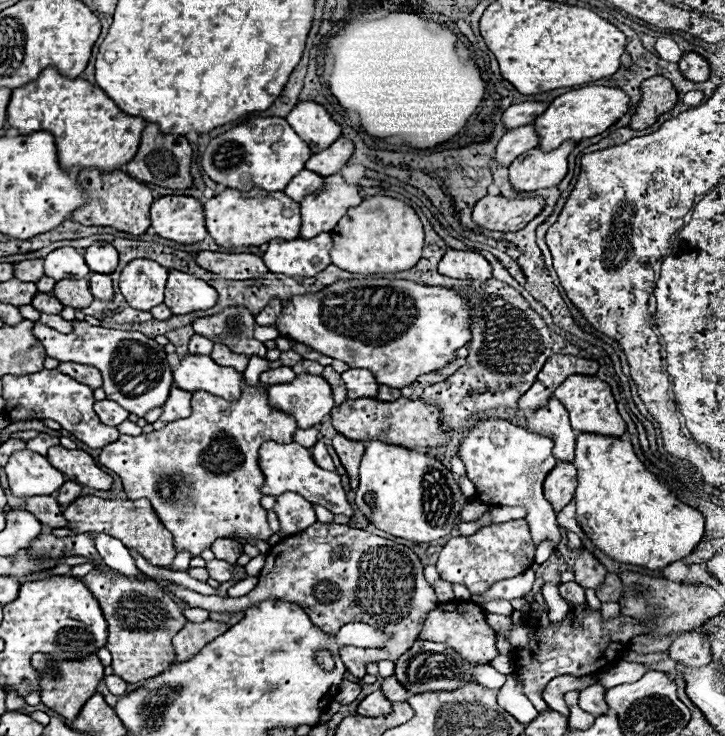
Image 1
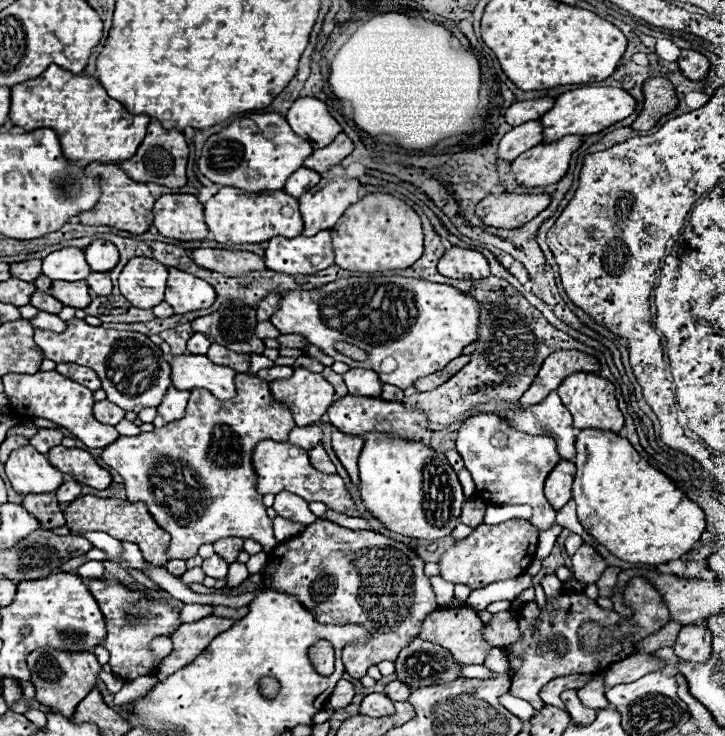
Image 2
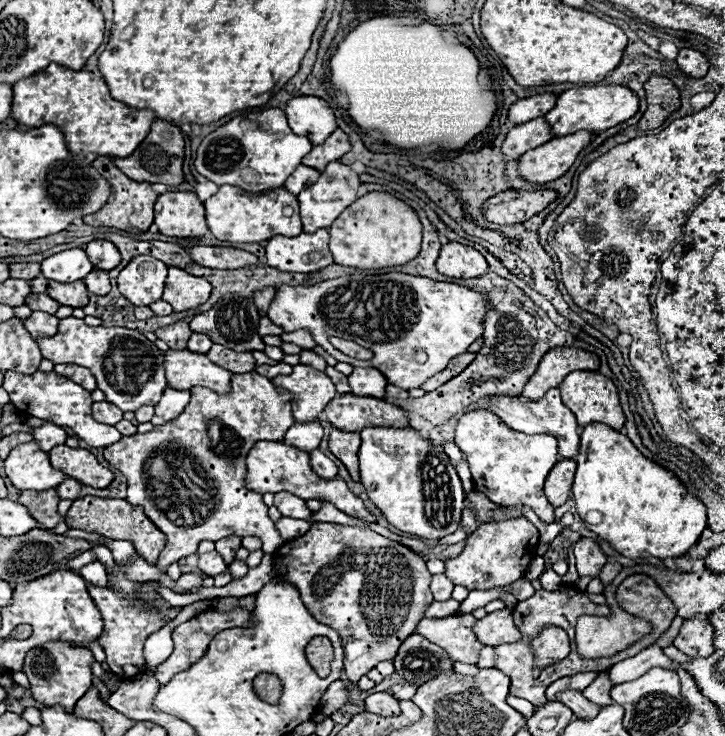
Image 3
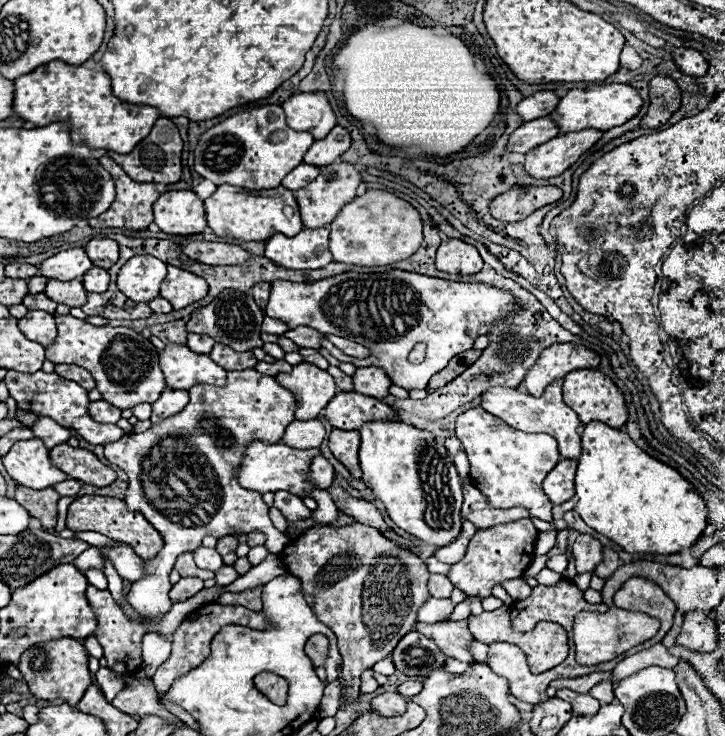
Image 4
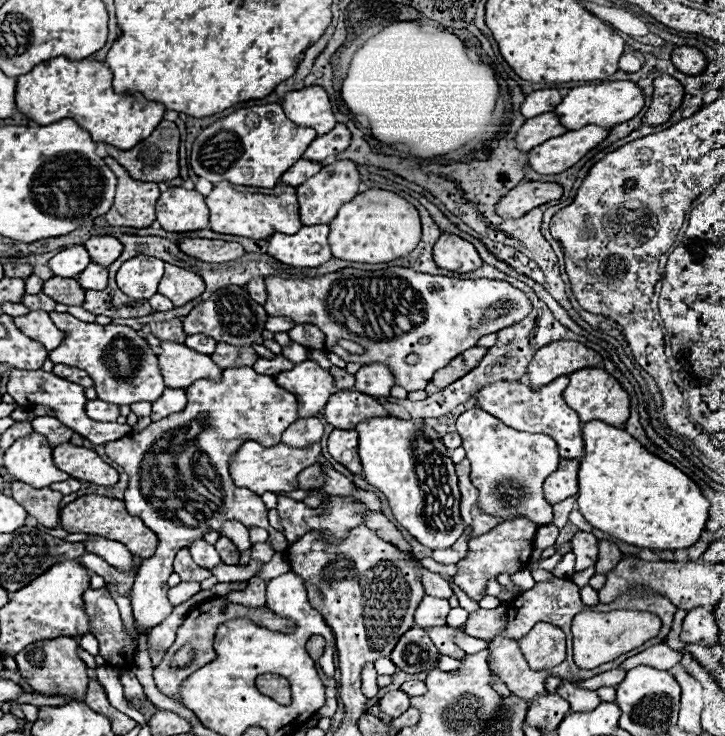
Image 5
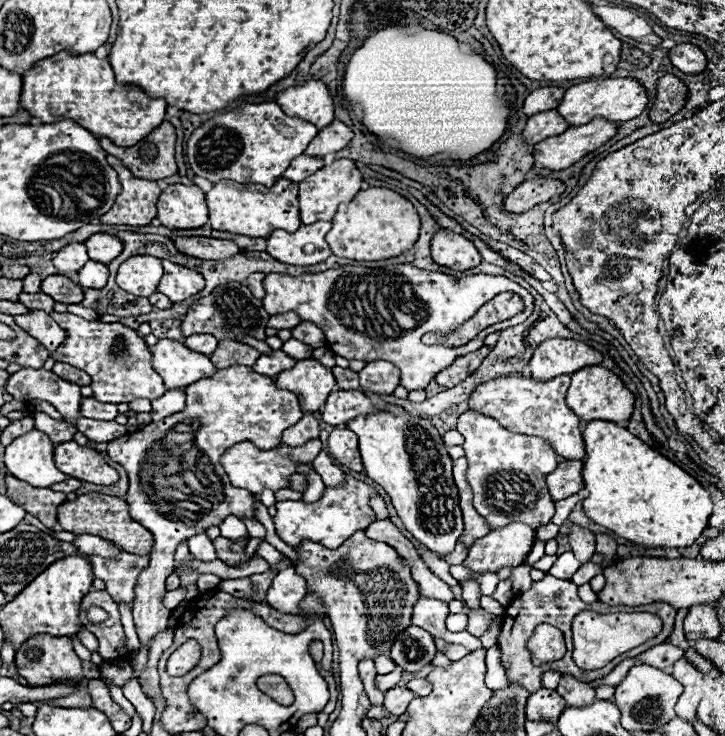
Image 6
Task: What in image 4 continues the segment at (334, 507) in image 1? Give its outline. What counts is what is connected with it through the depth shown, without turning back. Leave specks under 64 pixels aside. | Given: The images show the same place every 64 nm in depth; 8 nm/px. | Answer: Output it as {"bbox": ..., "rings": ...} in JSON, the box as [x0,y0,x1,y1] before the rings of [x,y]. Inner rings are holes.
{"bbox":[238,440,390,532],"rings":[[[256,440],[256,442],[248,444],[248,448],[244,450],[244,456],[242,456],[242,462],[238,468],[238,482],[242,484],[242,488],[256,490],[260,494],[278,492],[278,490],[286,490],[290,494],[312,492],[314,486],[304,484],[304,482],[306,482],[306,474],[310,470],[314,456],[318,456],[318,454],[320,454],[320,448],[296,450],[286,444],[262,444]],[[332,484],[328,487],[328,492],[332,494],[336,506],[338,506],[340,510],[348,512],[350,516],[354,516],[356,522],[360,522],[360,524],[368,524],[368,526],[372,526],[372,528],[378,528],[380,532],[390,530],[390,526],[384,522],[382,514],[374,508],[374,504],[364,502],[364,500],[356,500],[356,498],[348,496],[348,494],[342,490],[342,487],[336,484]]]}

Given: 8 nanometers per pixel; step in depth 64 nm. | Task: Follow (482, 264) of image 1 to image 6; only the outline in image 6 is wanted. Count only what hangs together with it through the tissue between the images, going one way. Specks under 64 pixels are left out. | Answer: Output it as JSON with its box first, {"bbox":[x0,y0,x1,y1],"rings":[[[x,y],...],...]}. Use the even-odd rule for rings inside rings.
{"bbox":[430,230,482,272],"rings":[[[438,230],[436,236],[430,242],[432,260],[440,266],[448,266],[452,270],[464,272],[468,268],[474,268],[482,262],[482,256],[478,248],[466,240],[462,234],[456,234],[452,230]]]}

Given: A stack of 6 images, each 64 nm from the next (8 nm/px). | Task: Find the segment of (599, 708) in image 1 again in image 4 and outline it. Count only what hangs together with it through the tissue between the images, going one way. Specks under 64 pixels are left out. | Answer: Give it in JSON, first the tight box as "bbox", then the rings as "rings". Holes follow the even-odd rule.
{"bbox":[590,682,614,704],"rings":[[[602,682],[602,684],[596,684],[592,690],[590,690],[592,696],[596,696],[596,700],[600,700],[602,704],[608,704],[614,700],[614,684],[612,682]]]}

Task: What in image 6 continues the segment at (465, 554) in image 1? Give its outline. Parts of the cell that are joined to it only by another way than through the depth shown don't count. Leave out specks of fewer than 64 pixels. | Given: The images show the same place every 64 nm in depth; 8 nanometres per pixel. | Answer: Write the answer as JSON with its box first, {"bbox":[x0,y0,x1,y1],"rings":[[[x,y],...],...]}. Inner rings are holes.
{"bbox":[460,524,534,610],"rings":[[[508,524],[506,528],[488,532],[484,538],[478,538],[470,550],[464,566],[480,572],[496,572],[502,566],[516,568],[522,564],[532,550],[534,530],[526,524]],[[460,582],[460,586],[462,586],[462,598],[464,598],[466,606],[470,610],[478,610],[480,608],[480,596],[482,596],[478,584],[476,582]]]}

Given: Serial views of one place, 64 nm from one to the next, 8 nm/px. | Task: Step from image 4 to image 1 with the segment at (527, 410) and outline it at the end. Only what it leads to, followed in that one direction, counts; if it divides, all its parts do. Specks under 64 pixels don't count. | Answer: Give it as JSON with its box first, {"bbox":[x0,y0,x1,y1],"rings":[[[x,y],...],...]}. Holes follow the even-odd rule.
{"bbox":[526,396,576,462],"rings":[[[552,396],[546,406],[530,412],[526,416],[526,428],[532,434],[542,434],[554,440],[554,456],[562,462],[574,460],[574,442],[576,434],[570,426],[566,408]]]}

